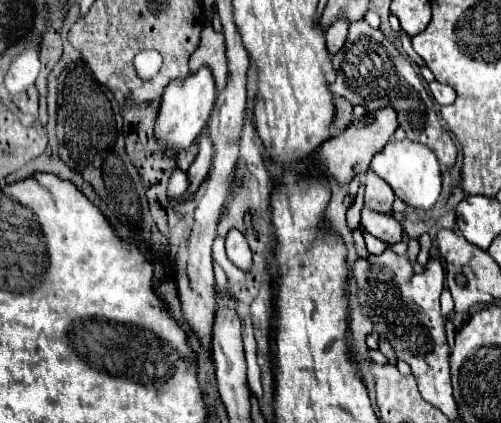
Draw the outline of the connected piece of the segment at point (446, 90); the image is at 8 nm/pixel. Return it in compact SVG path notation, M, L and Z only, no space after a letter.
M431 82L429 88L431 88L433 98L435 98L441 106L447 106L447 104L451 104L451 102L455 100L455 90L453 90L451 86L445 86L445 84L439 84L439 82Z

